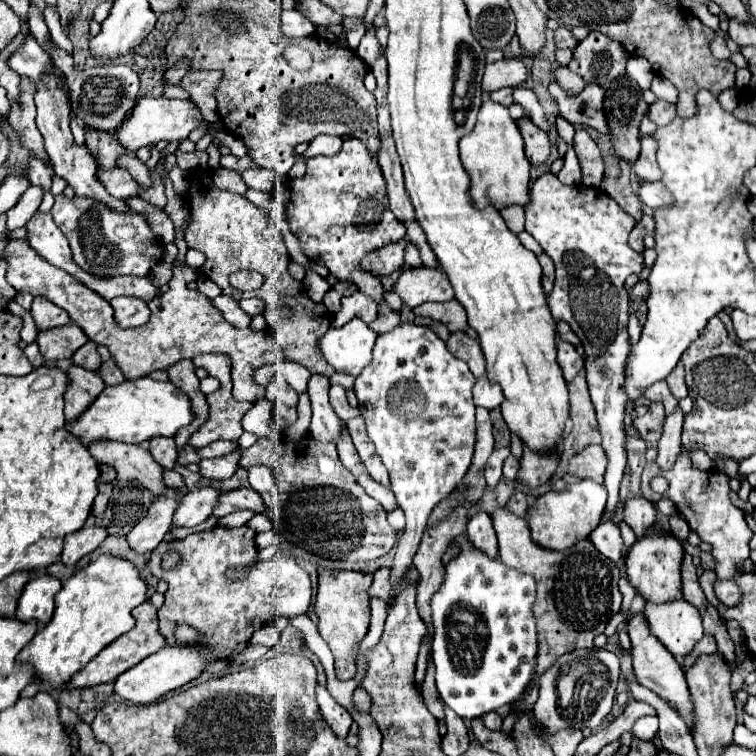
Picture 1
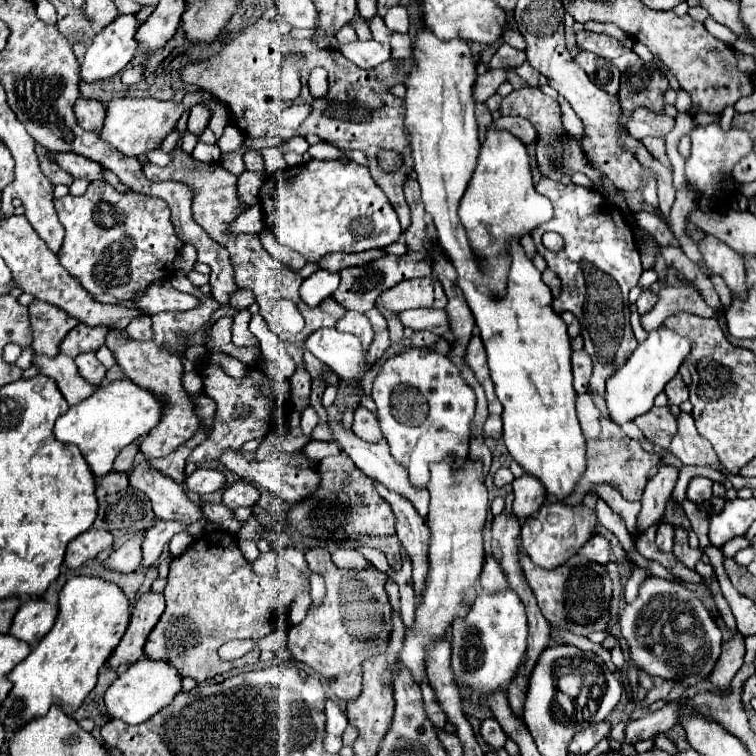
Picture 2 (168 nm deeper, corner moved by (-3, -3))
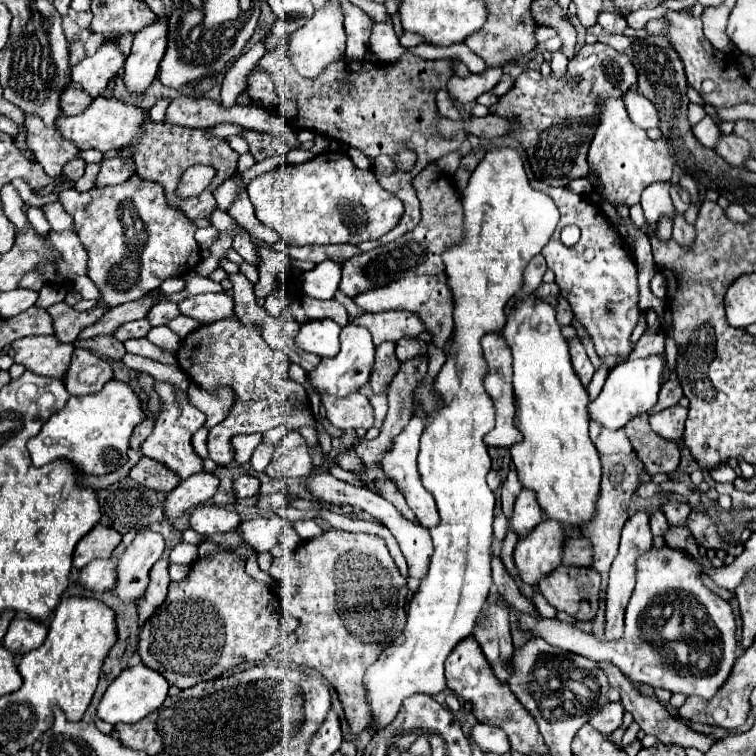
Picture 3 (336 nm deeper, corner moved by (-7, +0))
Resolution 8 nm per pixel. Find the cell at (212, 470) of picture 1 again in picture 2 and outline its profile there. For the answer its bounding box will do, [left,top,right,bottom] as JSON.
[186,469,224,495]

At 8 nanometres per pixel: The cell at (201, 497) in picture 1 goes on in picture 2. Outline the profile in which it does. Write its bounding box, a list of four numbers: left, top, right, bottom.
[142,521,182,569]

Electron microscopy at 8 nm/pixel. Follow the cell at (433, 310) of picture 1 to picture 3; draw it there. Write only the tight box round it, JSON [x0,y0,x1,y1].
[354,312,424,344]

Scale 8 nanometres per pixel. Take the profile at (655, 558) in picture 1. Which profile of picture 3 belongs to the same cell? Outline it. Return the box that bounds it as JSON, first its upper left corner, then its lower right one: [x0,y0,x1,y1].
[650,512,670,536]

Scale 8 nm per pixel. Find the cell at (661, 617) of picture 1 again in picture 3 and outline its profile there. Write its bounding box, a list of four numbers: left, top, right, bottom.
[518,548,736,698]

